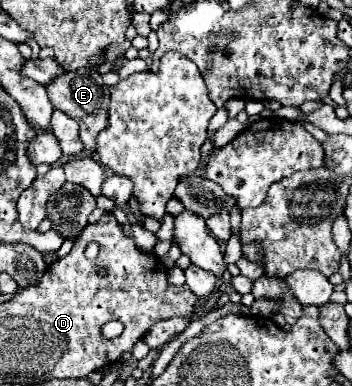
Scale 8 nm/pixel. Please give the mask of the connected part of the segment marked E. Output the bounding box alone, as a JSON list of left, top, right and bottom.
[48,71,110,153]

